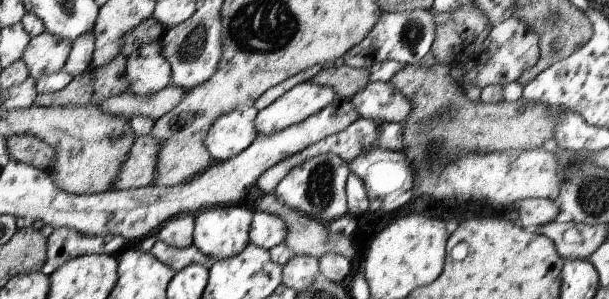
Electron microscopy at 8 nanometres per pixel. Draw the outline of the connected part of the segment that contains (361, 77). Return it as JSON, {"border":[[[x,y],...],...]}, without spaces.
{"border":[[[347,65],[340,66],[340,68],[332,66],[328,70],[322,69],[309,81],[318,85],[330,86],[337,96],[346,98],[355,96],[370,82],[368,68],[356,69]]]}

